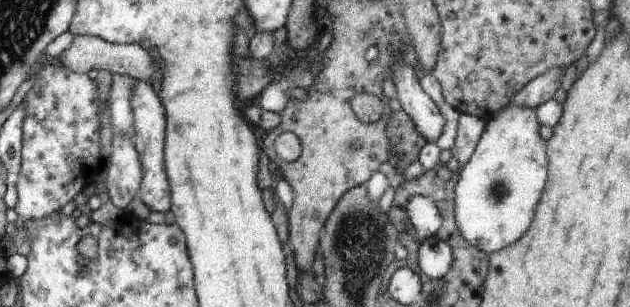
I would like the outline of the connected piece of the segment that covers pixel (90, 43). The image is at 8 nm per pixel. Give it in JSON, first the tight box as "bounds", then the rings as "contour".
{"bounds":[60,35,157,83],"contour":[[[90,35],[74,36],[74,41],[70,47],[60,55],[60,63],[63,67],[70,67],[78,73],[88,74],[92,69],[104,69],[112,74],[121,74],[133,79],[144,79],[146,83],[150,83],[154,79],[157,71],[154,69],[152,57],[142,45],[114,44]]]}

